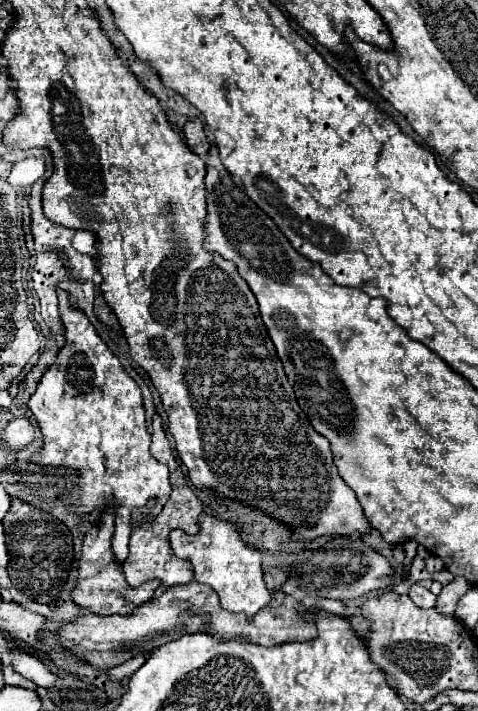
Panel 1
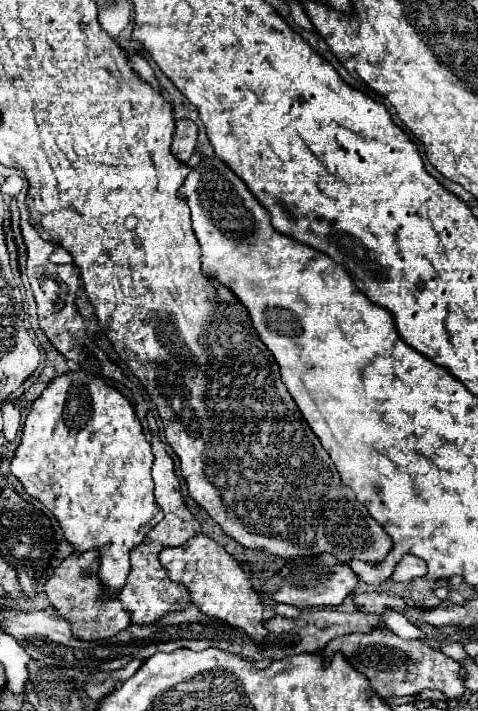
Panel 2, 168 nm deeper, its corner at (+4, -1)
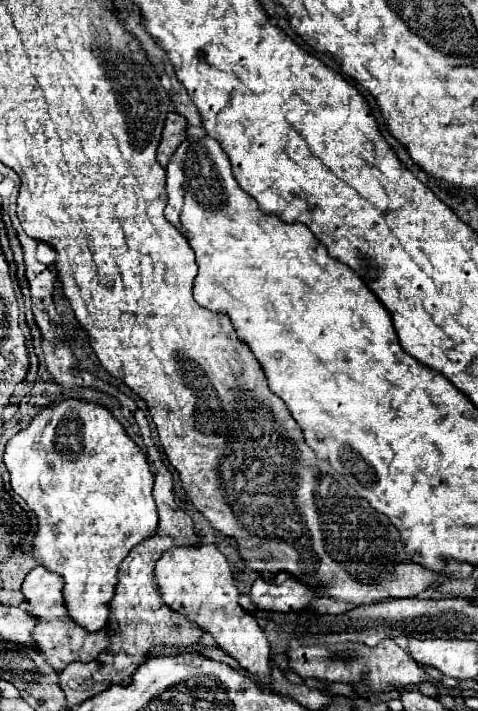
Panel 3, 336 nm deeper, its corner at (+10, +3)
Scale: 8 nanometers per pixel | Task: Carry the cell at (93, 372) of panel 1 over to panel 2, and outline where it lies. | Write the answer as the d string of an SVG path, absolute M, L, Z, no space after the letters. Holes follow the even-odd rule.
M87 354L87 356L81 360L81 370L71 370L71 372L67 372L67 374L55 376L55 378L47 384L47 388L43 390L43 394L33 402L31 412L29 412L29 416L27 416L27 420L25 420L21 444L19 444L19 448L17 448L17 452L15 452L13 460L11 460L11 474L21 480L21 484L23 484L23 488L25 488L27 494L31 494L33 498L41 500L41 502L53 512L53 516L59 520L59 524L61 524L61 528L63 528L63 532L65 532L65 538L67 538L71 544L75 544L75 550L85 552L85 550L97 548L97 550L101 552L101 566L99 566L97 576L103 580L103 586L105 586L105 592L107 592L107 594L117 594L119 588L125 584L125 578L127 578L127 574L129 574L129 552L131 552L131 548L145 540L147 532L149 532L151 528L155 528L155 526L161 522L163 514L161 514L161 510L159 510L159 506L157 506L157 500L155 500L155 494L153 494L153 478L151 478L153 454L151 454L151 444L145 440L141 422L139 422L139 418L137 418L135 408L131 406L131 402L129 402L117 388L113 388L113 386L107 384L107 380L105 380L105 376L101 374L99 368L101 368L101 362L99 362L95 356Z

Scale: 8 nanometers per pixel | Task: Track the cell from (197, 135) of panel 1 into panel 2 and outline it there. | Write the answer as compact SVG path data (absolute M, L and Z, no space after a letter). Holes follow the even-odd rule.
M177 120L177 130L173 136L171 152L181 160L187 162L197 146L197 124L193 120Z

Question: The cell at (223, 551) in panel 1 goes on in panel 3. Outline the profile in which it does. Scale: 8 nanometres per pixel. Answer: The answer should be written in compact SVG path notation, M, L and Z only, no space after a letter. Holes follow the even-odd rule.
M201 544L199 548L171 548L165 552L155 566L155 584L161 594L161 604L185 614L189 622L213 636L217 648L235 658L243 670L257 676L263 682L261 686L271 686L267 638L255 618L239 606L239 590L233 582L231 568L213 544Z

